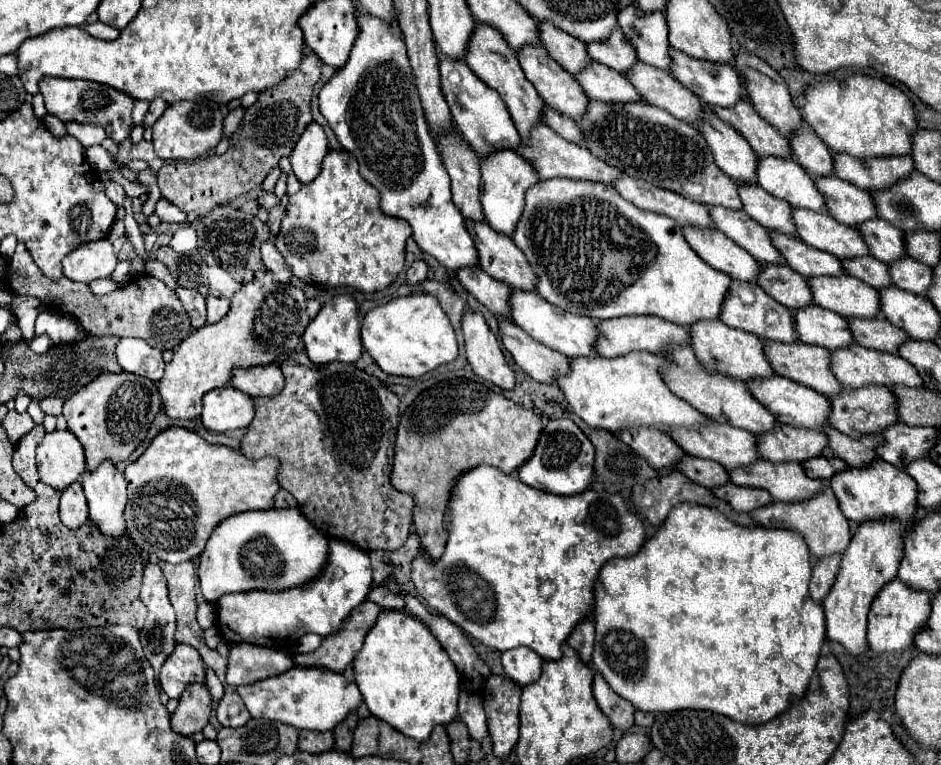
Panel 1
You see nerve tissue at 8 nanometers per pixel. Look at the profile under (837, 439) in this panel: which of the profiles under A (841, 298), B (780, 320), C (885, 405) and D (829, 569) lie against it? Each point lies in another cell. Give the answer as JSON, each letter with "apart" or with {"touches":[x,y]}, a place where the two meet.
{"A":"apart","B":"apart","C":{"touches":[852,436]},"D":"apart"}

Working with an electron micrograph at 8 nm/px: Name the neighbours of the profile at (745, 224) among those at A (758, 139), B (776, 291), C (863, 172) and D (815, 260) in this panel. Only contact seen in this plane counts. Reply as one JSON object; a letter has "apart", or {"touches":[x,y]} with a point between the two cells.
{"A":"apart","B":{"touches":[772,263]},"C":"apart","D":{"touches":[776,247]}}

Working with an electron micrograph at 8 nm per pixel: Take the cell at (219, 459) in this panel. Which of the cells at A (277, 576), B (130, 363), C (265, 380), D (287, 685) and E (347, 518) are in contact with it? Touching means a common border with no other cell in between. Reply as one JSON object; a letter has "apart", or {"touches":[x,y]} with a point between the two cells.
{"A":{"touches":[229,517]},"B":"apart","C":"apart","D":"apart","E":{"touches":[263,457]}}

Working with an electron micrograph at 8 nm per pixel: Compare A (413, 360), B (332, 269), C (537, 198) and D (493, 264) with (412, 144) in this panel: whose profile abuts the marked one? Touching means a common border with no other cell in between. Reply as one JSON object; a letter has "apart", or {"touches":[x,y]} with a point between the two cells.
{"A":"apart","B":{"touches":[378,192]},"C":"apart","D":{"touches":[472,241]}}

